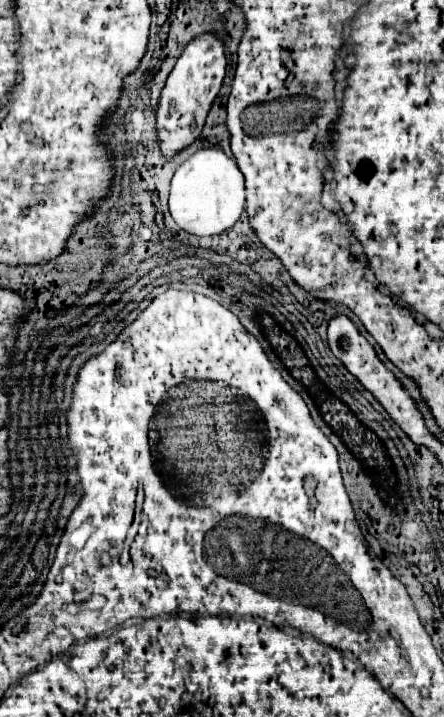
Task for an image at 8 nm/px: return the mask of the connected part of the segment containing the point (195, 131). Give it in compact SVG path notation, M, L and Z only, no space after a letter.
M204 34L194 38L186 46L186 50L178 58L174 70L166 80L156 110L156 138L164 160L170 160L200 136L206 124L206 116L214 104L214 98L220 92L224 72L226 72L226 58L224 58L224 44L220 38L216 38L214 34Z

